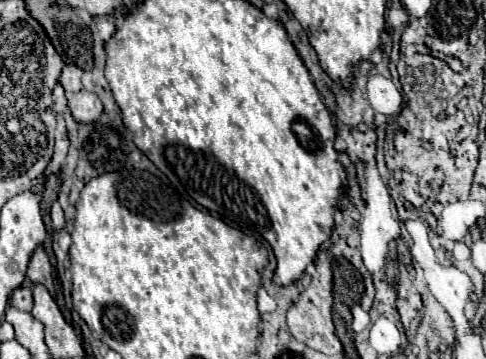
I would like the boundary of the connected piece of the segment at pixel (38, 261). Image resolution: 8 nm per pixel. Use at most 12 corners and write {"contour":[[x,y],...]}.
{"contour":[[43,246],[31,254],[27,278],[53,292],[51,264]]}

